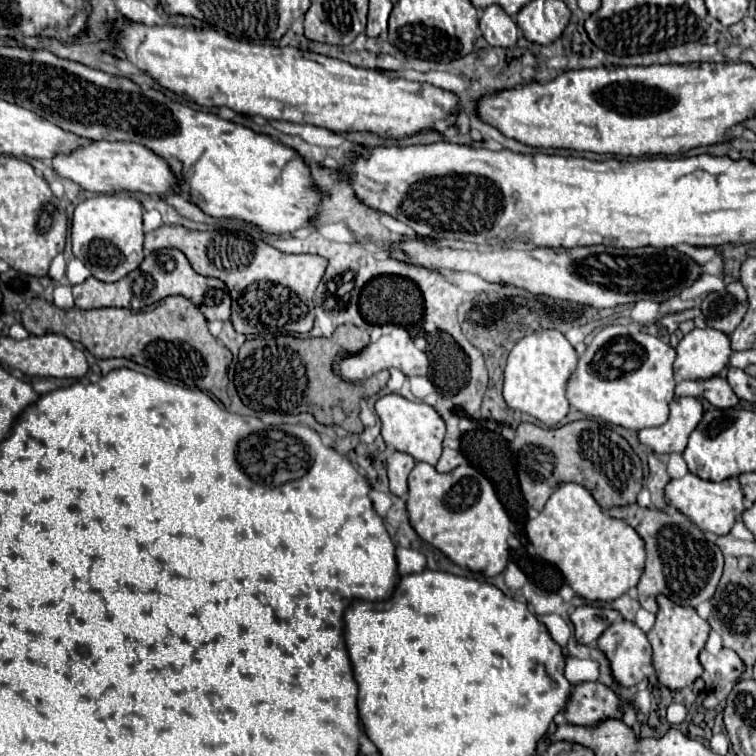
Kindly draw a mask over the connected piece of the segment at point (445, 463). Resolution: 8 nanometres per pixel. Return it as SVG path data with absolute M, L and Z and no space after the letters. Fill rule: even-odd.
M446 447L444 453L442 453L442 457L440 457L440 461L436 463L436 469L442 471L442 473L448 473L448 471L456 469L458 465L462 465L464 461L466 461L466 459L464 459L464 455L462 455L458 449Z

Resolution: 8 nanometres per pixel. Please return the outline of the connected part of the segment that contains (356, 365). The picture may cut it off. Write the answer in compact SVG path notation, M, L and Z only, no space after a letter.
M394 325L388 335L382 335L376 343L370 343L370 345L364 347L360 353L344 357L338 367L340 367L340 375L342 375L344 379L348 379L348 381L362 381L362 379L368 379L368 377L372 377L374 373L378 373L378 371L382 371L382 369L389 369L389 373L390 369L400 369L400 371L406 375L406 381L404 381L402 389L400 389L398 393L390 393L390 391L388 391L386 395L402 395L402 397L408 399L408 401L423 401L423 399L416 399L416 397L412 395L410 379L412 379L412 377L428 377L428 379L430 379L428 373L430 361L428 361L426 353L420 351L420 349L416 349L412 337L410 337L408 331L406 331L404 327L400 327L400 325Z

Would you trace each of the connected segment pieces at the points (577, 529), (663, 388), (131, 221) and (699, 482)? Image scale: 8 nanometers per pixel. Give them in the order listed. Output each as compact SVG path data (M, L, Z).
M562 483L548 499L546 507L540 511L540 515L526 523L526 535L528 539L527 552L548 563L554 563L570 583L570 587L576 591L576 595L590 599L590 601L614 601L616 597L624 595L630 587L638 585L642 571L644 571L644 539L622 519L614 519L608 513L600 509L596 499L590 495L590 491L578 483Z
M608 325L592 339L586 353L580 357L574 379L568 383L568 401L580 413L600 417L608 423L622 425L632 431L664 425L664 421L668 421L670 403L674 399L674 389L676 389L674 369L672 369L674 359L676 359L676 349L660 341L658 337L626 325Z
M96 195L82 201L74 209L72 233L70 233L72 251L92 271L96 279L106 283L118 281L142 263L144 259L142 213L144 209L134 197L118 197L118 195Z
M688 473L680 479L672 479L666 485L666 499L682 511L694 525L698 525L704 531L710 531L714 535L728 535L738 521L738 517L744 513L744 493L740 487L740 481L736 477L730 477L726 481L714 483L704 481L694 473Z

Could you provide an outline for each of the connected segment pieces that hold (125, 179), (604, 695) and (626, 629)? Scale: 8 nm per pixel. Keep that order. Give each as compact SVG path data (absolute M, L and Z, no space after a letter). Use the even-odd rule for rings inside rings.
M94 141L80 145L70 153L58 153L52 157L52 169L66 179L76 181L90 193L114 193L114 191L140 191L146 195L164 195L176 187L176 179L168 163L138 143L124 141Z
M588 683L576 685L572 697L566 705L566 721L580 727L596 727L606 719L622 719L622 705L626 701L620 699L604 683Z
M620 619L604 631L598 641L598 649L606 653L612 663L614 677L632 687L644 679L644 665L652 659L652 649L646 633L632 621Z

